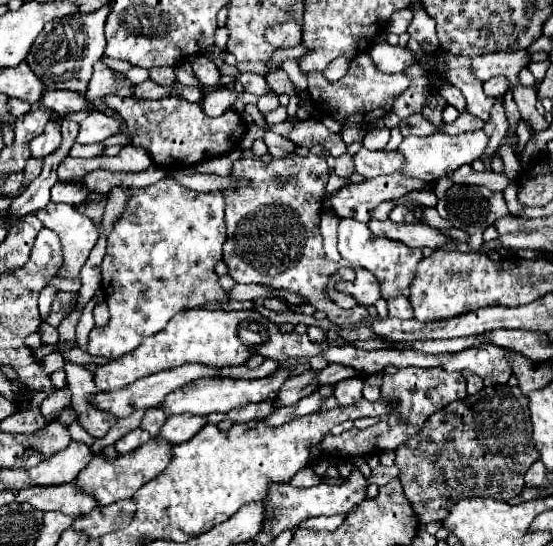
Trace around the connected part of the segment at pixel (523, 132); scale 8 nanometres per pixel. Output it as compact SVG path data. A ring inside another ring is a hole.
M521 120L519 121L519 123L517 124L516 127L516 135L518 137L519 144L518 144L518 149L515 153L516 157L518 157L517 159L521 159L521 150L525 147L526 143L528 142L528 140L531 137L531 133L530 133L530 128L527 126L527 124Z

